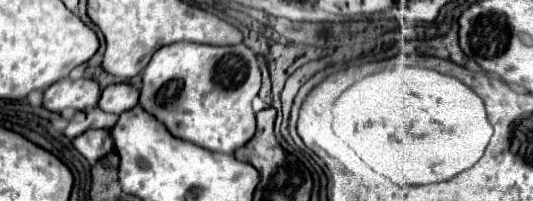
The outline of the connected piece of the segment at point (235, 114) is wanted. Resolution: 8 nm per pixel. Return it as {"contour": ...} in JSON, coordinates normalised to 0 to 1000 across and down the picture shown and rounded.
{"contour":[[[321,214],[291,254],[272,363],[261,522],[291,572],[328,682],[358,701],[396,751],[437,761],[456,731],[478,662],[478,562],[471,542],[475,483],[490,443],[490,353],[482,323],[478,264],[448,214],[433,234],[403,234],[403,224],[366,224],[366,214]]]}

